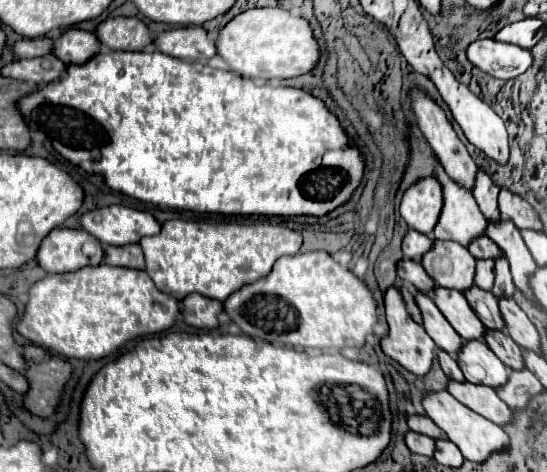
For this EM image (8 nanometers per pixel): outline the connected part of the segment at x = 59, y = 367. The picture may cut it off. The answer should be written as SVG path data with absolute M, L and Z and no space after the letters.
M25 345L21 355L27 365L25 379L29 383L29 391L23 395L25 409L33 415L49 417L71 373L71 365L63 357L51 355L37 345Z

